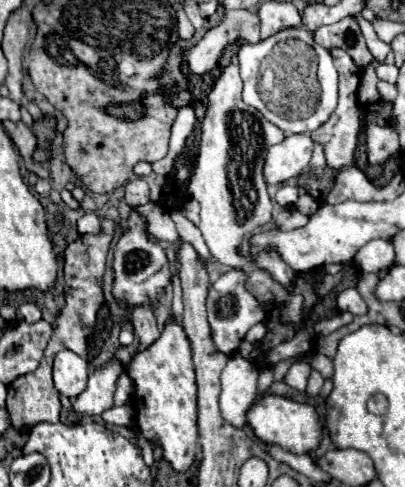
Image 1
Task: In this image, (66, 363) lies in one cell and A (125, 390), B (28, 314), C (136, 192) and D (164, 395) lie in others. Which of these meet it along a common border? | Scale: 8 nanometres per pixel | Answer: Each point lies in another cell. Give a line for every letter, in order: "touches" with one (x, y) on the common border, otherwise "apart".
A: apart
B: apart
C: apart
D: apart

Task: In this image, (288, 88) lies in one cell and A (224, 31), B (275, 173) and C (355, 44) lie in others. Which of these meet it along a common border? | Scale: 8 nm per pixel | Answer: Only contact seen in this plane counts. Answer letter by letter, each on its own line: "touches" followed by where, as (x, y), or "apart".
A: touches (250, 43)
B: touches (297, 133)
C: touches (319, 44)

